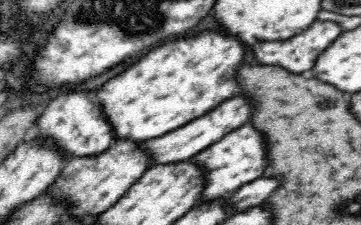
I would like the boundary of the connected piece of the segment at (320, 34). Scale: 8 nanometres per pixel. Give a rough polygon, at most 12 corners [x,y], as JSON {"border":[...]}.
{"border":[[316,20],[290,40],[252,46],[260,64],[290,72],[314,68],[340,36],[336,22]]}

